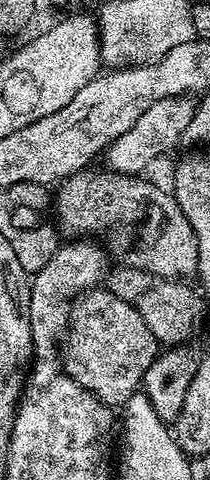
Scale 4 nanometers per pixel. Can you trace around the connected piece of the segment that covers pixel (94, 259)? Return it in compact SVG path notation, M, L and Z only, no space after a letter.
M72 239L69 243L61 244L56 254L31 278L30 288L28 291L28 318L30 319L30 331L32 332L32 354L34 360L31 362L32 377L37 381L37 386L44 386L57 374L61 372L60 363L60 345L58 342L65 336L68 327L68 315L70 312L70 299L75 299L81 293L95 289L105 280L106 274L110 268L110 257L103 248L95 249L88 239Z

